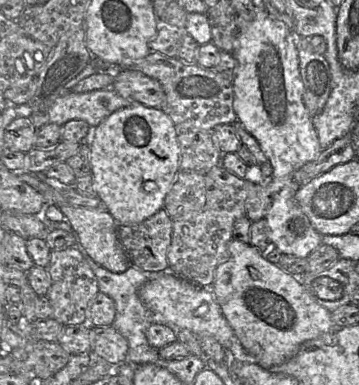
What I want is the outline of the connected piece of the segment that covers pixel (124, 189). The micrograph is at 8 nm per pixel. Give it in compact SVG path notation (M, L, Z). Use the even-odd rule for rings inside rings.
M135 104L130 108L118 110L104 119L91 133L90 139L82 143L88 143L90 147L90 174L94 193L105 204L107 211L112 215L117 225L135 225L148 219L163 209L165 197L170 191L174 180L180 171L180 146L178 143L178 133L170 117L160 108L148 108L142 104Z

